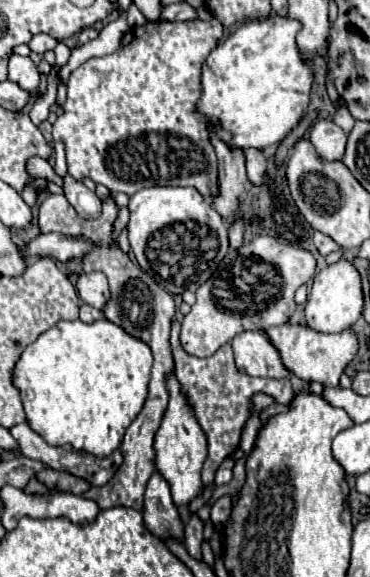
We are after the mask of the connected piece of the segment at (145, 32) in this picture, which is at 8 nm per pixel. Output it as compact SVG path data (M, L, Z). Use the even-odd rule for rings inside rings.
M211 17L209 21L201 21L201 19L193 19L193 21L149 21L143 27L133 27L131 31L127 31L121 39L121 45L115 53L105 55L105 57L95 57L85 61L81 67L77 67L71 75L69 75L69 85L67 85L67 101L63 103L63 115L57 117L57 121L53 123L53 141L63 141L65 145L65 153L67 153L67 169L69 175L77 181L83 181L85 177L91 177L95 183L105 185L111 191L121 191L127 195L137 193L143 187L153 187L153 185L187 185L187 187L195 187L205 199L215 197L215 173L217 173L217 157L213 151L213 145L209 141L209 133L207 127L203 125L203 121L199 121L199 113L195 113L195 97L199 97L199 69L207 57L207 53L211 53L211 49L217 47L219 39L223 37L223 25Z

